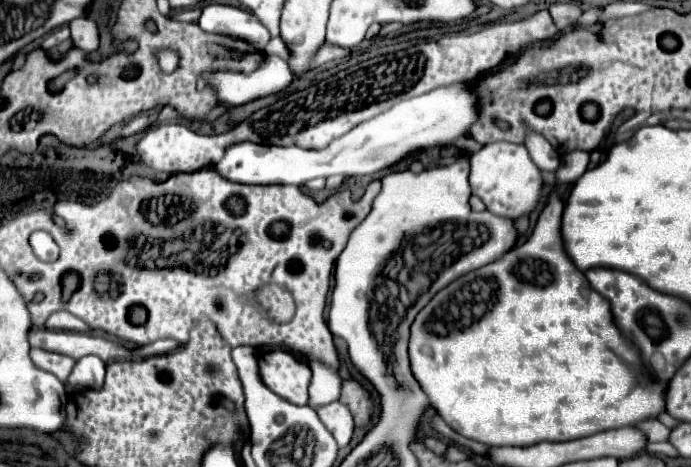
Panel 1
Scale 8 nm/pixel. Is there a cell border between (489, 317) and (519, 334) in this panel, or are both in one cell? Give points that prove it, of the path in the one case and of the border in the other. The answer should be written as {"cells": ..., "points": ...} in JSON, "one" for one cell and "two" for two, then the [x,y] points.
{"cells":"one","points":[[504,327]]}

